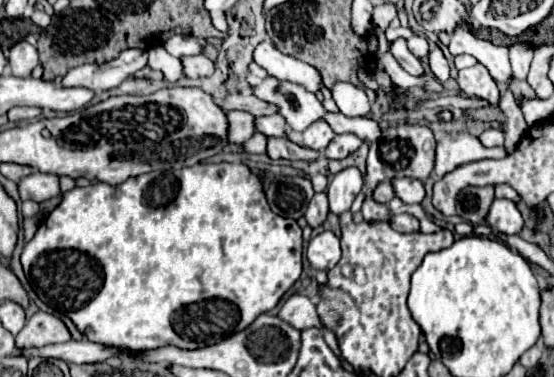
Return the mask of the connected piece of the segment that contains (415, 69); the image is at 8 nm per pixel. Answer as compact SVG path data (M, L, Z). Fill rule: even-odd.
M397 38L395 42L391 42L391 44L389 44L389 52L393 54L393 58L395 58L408 73L414 76L422 76L425 73L425 70L421 68L421 62L409 52L405 38Z

